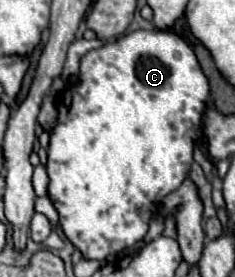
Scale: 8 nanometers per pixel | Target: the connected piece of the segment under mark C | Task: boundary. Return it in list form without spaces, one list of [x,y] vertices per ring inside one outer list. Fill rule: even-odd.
[[[134,31],[126,37],[120,37],[114,43],[106,43],[104,47],[90,51],[82,63],[80,63],[80,79],[72,87],[70,105],[64,105],[64,101],[58,101],[58,123],[50,133],[50,147],[48,147],[48,175],[50,175],[50,199],[54,201],[54,207],[60,215],[60,225],[64,229],[64,235],[76,245],[84,257],[98,259],[98,261],[114,261],[114,255],[124,251],[124,247],[134,245],[136,241],[142,241],[148,231],[150,217],[158,211],[160,199],[164,199],[168,193],[180,187],[180,183],[188,177],[190,163],[192,163],[192,149],[194,141],[200,135],[202,125],[202,113],[206,110],[208,101],[208,79],[200,69],[200,63],[192,51],[192,47],[178,37],[176,33],[168,31]]]

